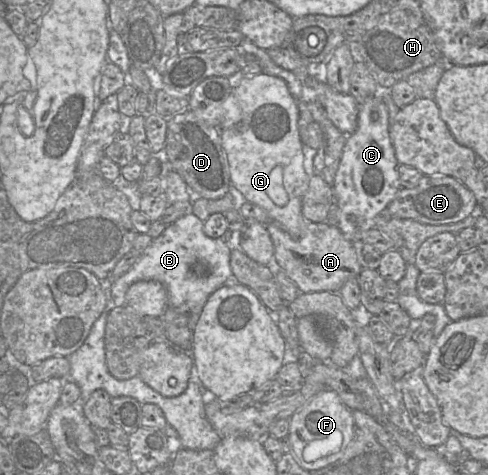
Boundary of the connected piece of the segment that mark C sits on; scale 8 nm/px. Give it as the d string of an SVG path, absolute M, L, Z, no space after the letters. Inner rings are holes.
M379 90L374 96L368 97L359 105L357 128L351 135L346 135L347 141L343 148L339 168L335 175L333 191L339 208L338 229L352 243L361 242L363 233L375 227L375 217L388 207L402 188L398 173L398 161L389 135L389 113Z

